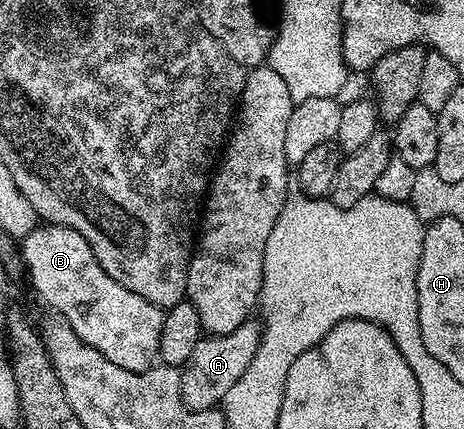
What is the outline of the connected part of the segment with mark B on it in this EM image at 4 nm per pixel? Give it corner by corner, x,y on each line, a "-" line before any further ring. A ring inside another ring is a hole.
51,224
37,225
34,232
30,232
22,239
22,261
26,278
32,281
37,296
50,309
57,310
60,313
57,315
68,322
76,335
86,344
90,344
90,348
98,348
98,352
102,352
106,360
114,360
118,368
126,368
135,374
152,369
160,353
164,310
150,304
150,300
142,300
142,296
122,288
118,280
109,276
102,268
102,264
98,264
86,236
74,232
74,228

